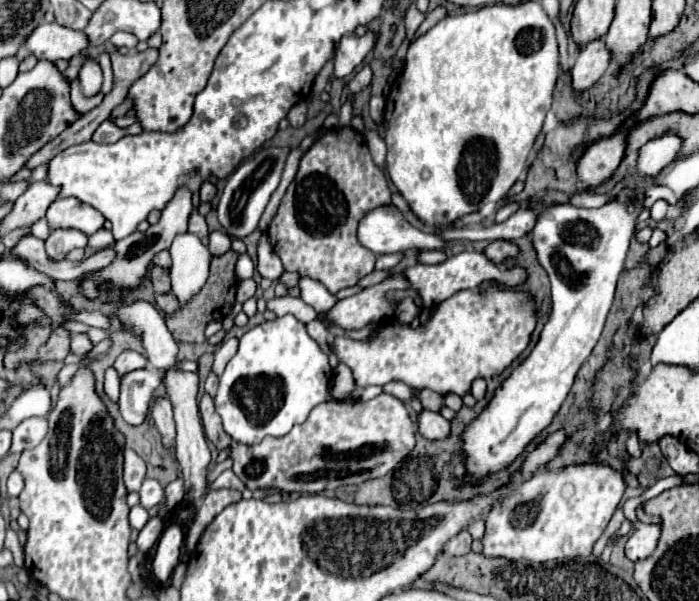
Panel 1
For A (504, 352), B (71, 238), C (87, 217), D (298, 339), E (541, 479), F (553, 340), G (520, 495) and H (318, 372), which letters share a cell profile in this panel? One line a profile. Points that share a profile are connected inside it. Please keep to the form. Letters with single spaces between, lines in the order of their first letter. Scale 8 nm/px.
A
B
C
D H
E G
F

